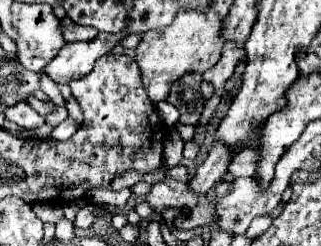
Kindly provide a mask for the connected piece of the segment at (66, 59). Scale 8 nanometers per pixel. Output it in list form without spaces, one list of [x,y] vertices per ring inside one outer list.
[[[99,33],[93,41],[79,41],[79,43],[67,43],[57,57],[43,69],[43,73],[53,79],[57,85],[69,85],[71,79],[81,79],[93,69],[93,63],[111,53],[113,47],[123,39],[125,35],[111,35],[111,33]]]

